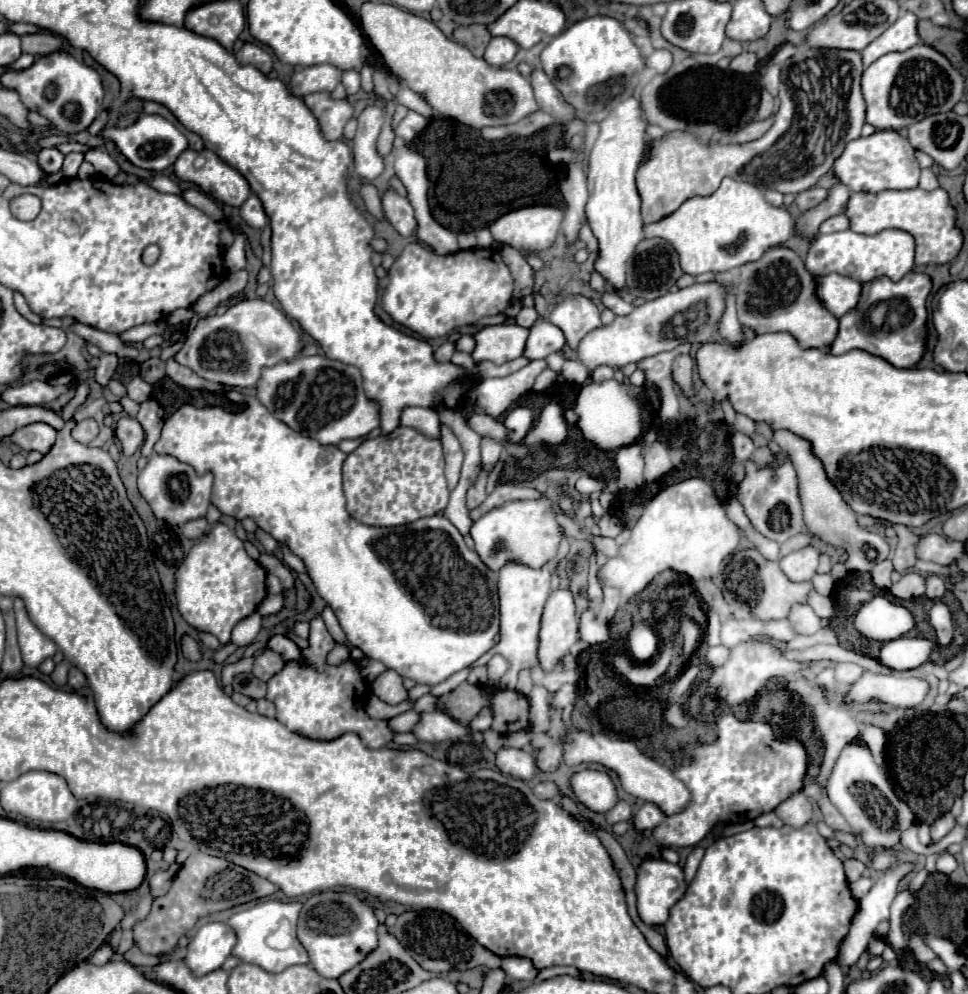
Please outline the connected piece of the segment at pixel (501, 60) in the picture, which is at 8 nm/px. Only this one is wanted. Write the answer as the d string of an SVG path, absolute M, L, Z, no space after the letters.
M492 37L486 51L484 51L484 61L494 67L502 67L514 59L518 51L518 45L508 39L508 37Z

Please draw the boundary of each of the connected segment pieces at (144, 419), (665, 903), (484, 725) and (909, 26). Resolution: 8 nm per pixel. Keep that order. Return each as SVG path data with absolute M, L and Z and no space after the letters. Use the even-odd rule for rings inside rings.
M148 399L148 401L140 403L140 411L138 411L138 415L136 415L138 423L140 423L140 425L144 427L144 431L146 431L146 439L144 439L144 445L142 445L142 449L140 449L144 457L150 457L150 455L154 453L152 447L154 447L154 443L158 441L158 435L160 435L160 429L162 429L162 419L158 419L156 411L158 411L158 403L156 403L154 399Z
M652 859L640 865L636 879L638 915L646 925L664 925L670 909L684 897L688 883L680 865Z
M481 710L481 712L469 723L468 727L476 729L476 731L484 732L492 724L492 715L489 710Z
M904 13L898 17L894 25L890 25L880 37L876 37L864 51L862 51L862 63L868 67L874 59L892 53L892 51L906 51L920 43L918 31L916 31L918 17L914 13Z

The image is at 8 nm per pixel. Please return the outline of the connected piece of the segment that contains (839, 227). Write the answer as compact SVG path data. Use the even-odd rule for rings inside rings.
M834 215L820 225L820 233L834 233L834 231L844 231L844 229L848 229L846 215Z

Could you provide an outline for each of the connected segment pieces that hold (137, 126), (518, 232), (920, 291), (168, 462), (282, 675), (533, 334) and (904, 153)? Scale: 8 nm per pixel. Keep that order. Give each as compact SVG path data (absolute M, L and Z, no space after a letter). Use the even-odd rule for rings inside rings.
M142 113L134 123L126 125L126 127L112 127L108 131L108 137L116 143L116 147L122 151L122 155L130 163L134 163L136 167L146 169L146 171L164 171L188 147L188 139L162 115Z
M530 205L498 217L490 231L502 245L510 245L518 251L548 249L560 231L564 211L552 205Z
M910 273L898 283L882 277L862 285L860 303L840 317L838 337L830 347L830 353L842 355L850 349L862 349L870 355L878 355L898 369L912 369L926 353L928 339L928 309L926 299L932 291L932 279L926 273Z
M154 453L148 459L146 469L138 477L138 489L142 497L148 501L156 519L166 521L168 525L184 525L186 521L206 517L206 511L210 507L210 495L212 495L212 475L206 473L198 477L190 465L178 463L178 459L170 455ZM174 499L184 499L184 501L174 501Z
M322 615L312 617L308 647L300 649L302 659L284 663L282 671L278 671L278 675L268 681L266 699L278 705L276 719L290 731L324 741L352 731L368 749L380 749L392 741L394 731L390 729L388 719L372 719L364 715L364 695L368 693L368 685L352 659L346 659L340 665L330 665L326 661L334 647L336 641L328 633Z
M538 319L532 327L530 327L530 337L526 341L526 349L524 349L524 357L526 359L544 359L550 353L562 351L566 339L562 335L562 331L558 331L558 327L554 327L552 323Z
M886 129L876 131L870 137L858 137L846 143L842 155L836 157L830 173L838 183L846 185L854 193L880 193L886 189L914 189L920 179L920 165L916 161L914 149L910 153L910 143L898 131Z

